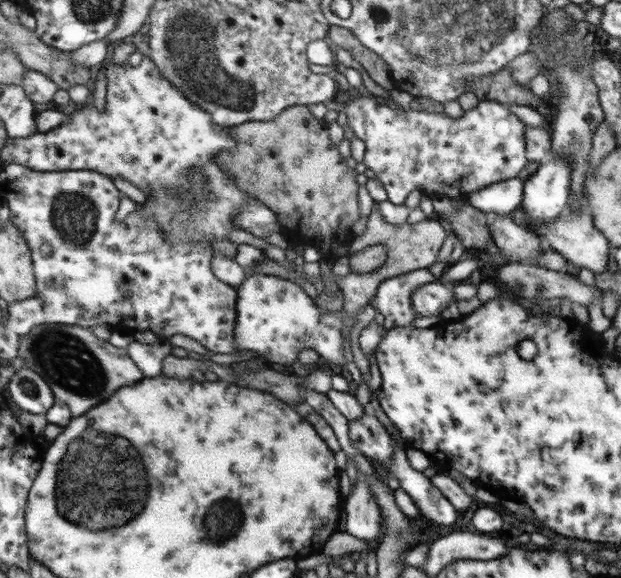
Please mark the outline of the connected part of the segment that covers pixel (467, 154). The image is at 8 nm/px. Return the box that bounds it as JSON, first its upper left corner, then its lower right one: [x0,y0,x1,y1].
[343,93,528,205]

